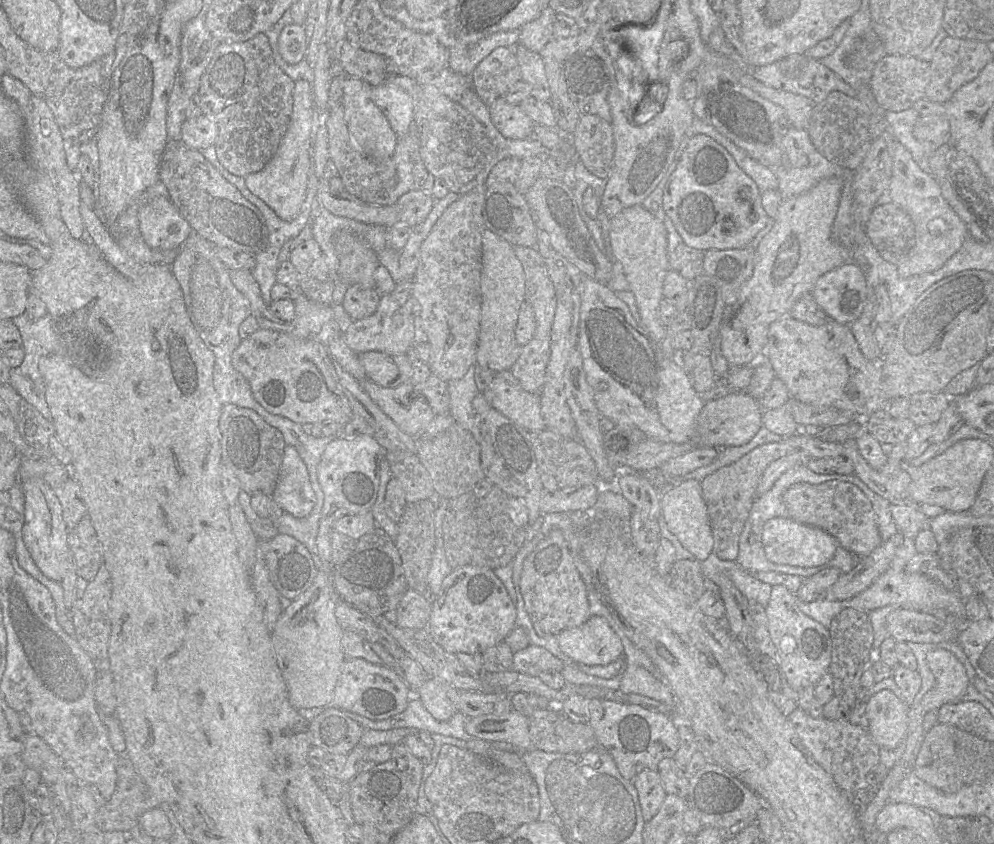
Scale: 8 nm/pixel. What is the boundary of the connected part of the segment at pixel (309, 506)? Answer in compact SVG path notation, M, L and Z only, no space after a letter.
M292 446L285 447L272 498L283 511L297 518L309 515L316 504L307 467Z

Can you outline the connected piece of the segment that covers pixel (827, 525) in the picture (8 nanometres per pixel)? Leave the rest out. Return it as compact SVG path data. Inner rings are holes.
M841 480L821 484L802 482L789 488L783 500L790 518L805 525L824 529L840 546L858 556L868 556L882 544L877 517L866 494L856 485Z

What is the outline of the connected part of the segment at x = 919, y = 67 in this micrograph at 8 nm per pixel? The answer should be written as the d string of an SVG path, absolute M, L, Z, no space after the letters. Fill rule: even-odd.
M887 54L874 65L874 72L869 81L873 95L885 111L901 112L925 98L926 89L931 80L930 63L918 57Z

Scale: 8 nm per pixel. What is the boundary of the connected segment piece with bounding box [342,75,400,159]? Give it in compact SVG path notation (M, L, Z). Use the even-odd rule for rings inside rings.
M344 75L342 88L346 121L353 147L376 159L393 157L400 137L393 130L381 109L371 99L373 86L362 79Z

